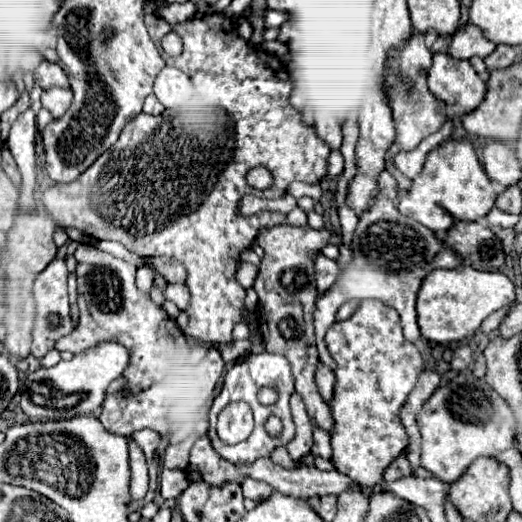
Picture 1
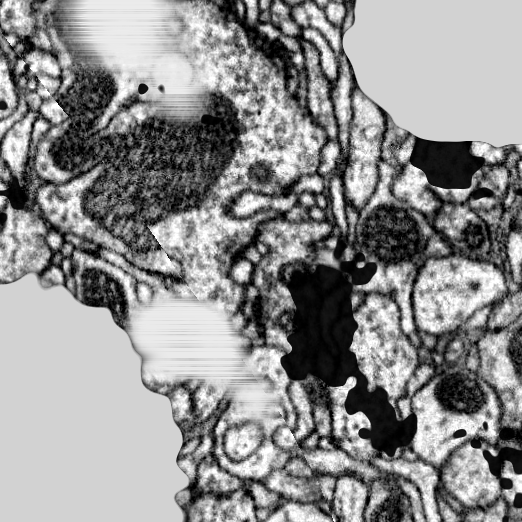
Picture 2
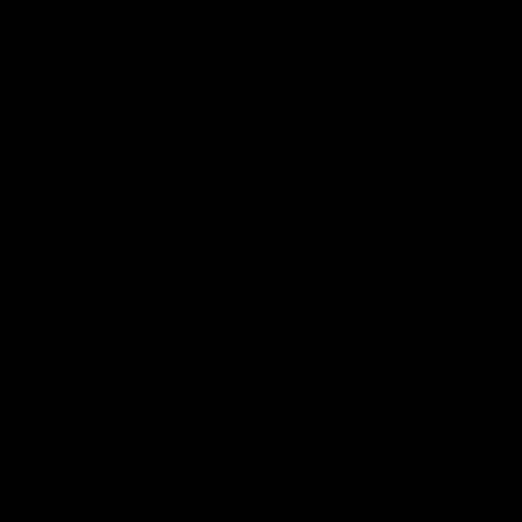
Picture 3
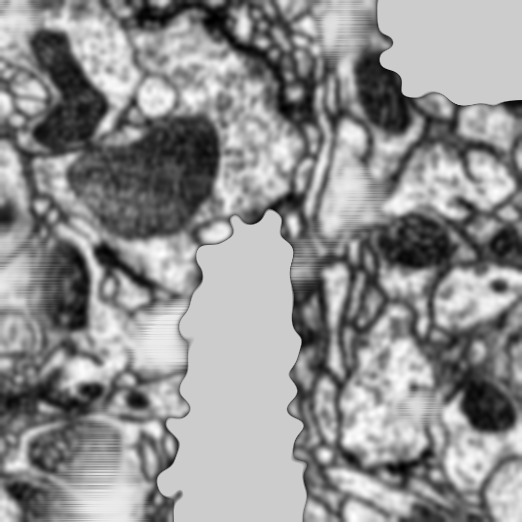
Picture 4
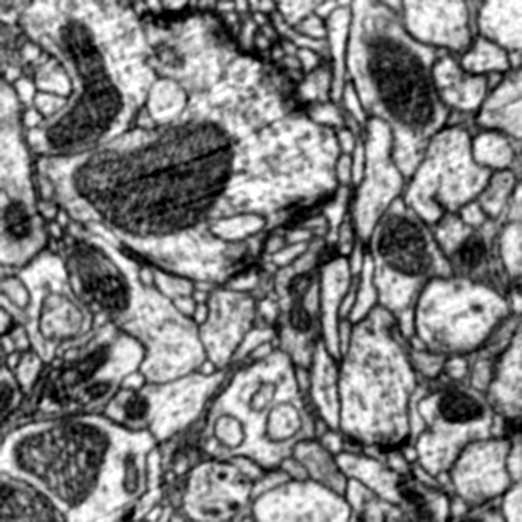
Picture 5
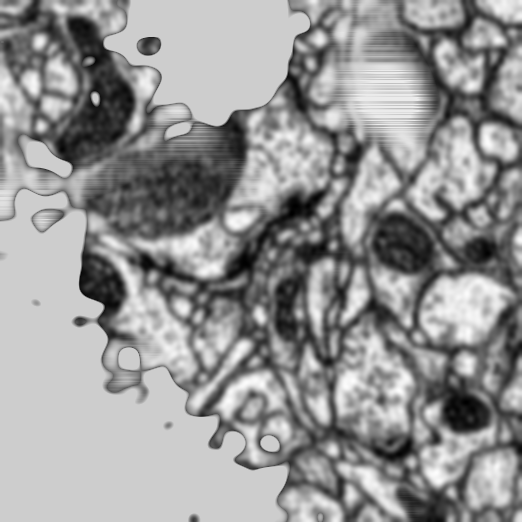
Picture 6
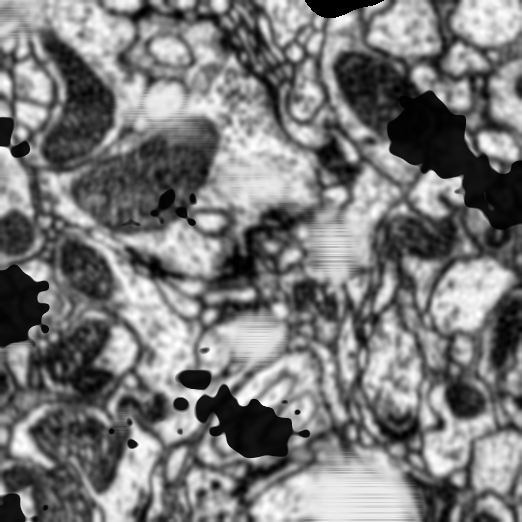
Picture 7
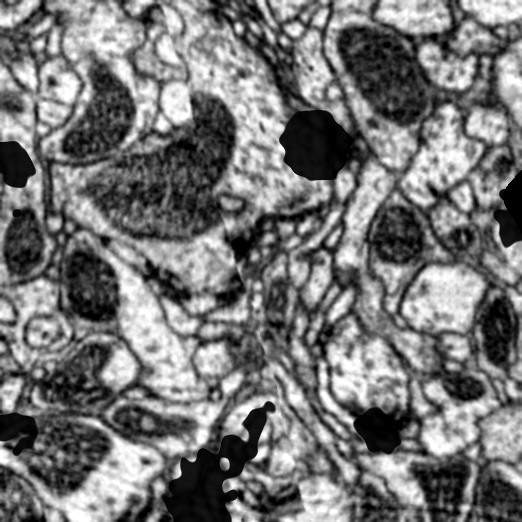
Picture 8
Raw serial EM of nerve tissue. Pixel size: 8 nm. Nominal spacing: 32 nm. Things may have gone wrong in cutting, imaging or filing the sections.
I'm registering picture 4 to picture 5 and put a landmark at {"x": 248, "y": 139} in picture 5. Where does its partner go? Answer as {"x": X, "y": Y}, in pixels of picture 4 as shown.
{"x": 231, "y": 140}

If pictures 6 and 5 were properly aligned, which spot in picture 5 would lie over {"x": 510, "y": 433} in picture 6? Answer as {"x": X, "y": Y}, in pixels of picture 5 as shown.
{"x": 501, "y": 424}

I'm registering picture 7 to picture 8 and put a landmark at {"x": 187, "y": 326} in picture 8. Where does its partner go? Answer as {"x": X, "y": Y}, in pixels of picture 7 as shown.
{"x": 192, "y": 307}

